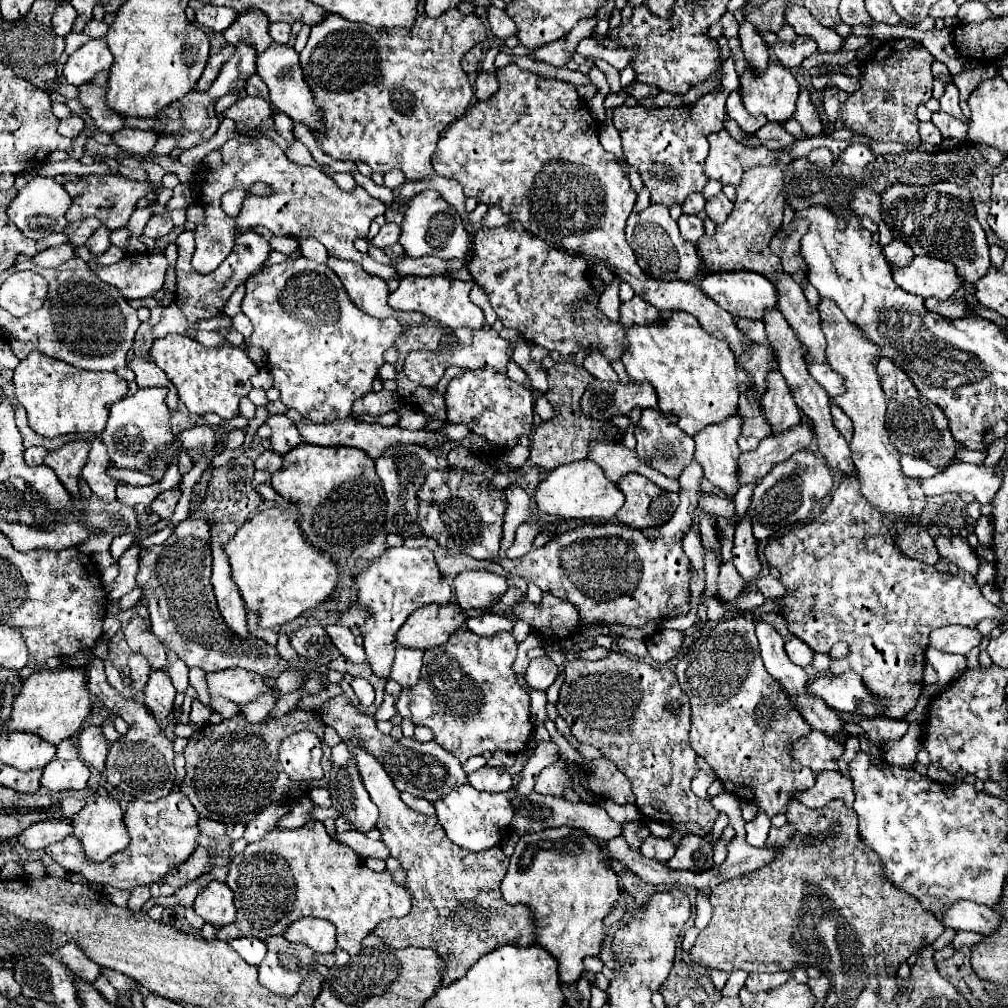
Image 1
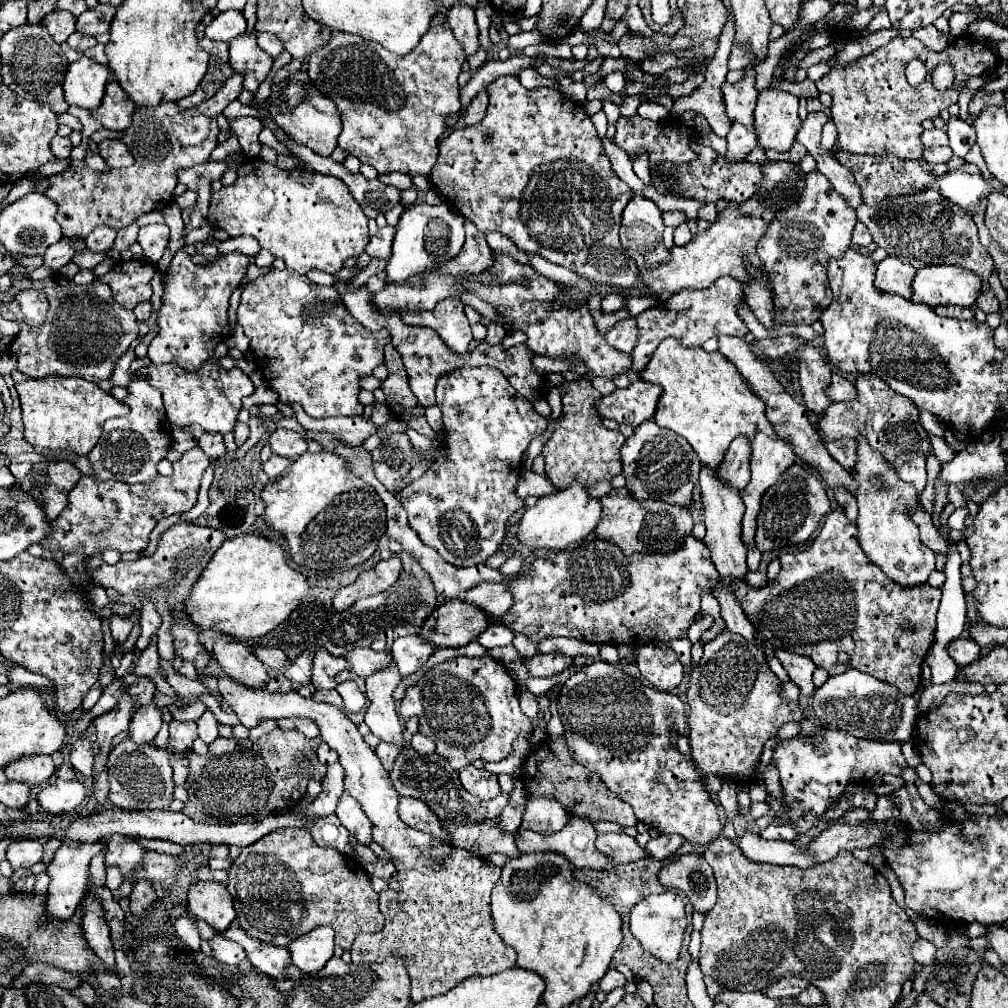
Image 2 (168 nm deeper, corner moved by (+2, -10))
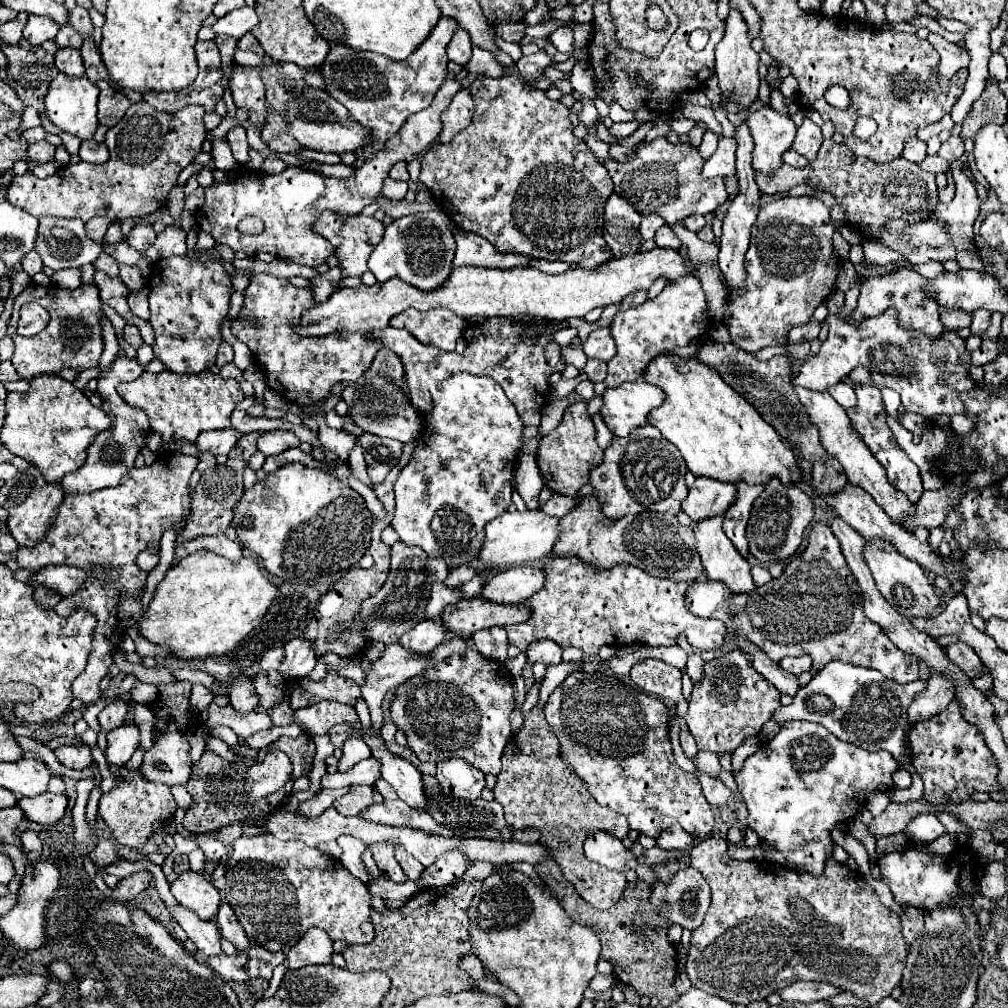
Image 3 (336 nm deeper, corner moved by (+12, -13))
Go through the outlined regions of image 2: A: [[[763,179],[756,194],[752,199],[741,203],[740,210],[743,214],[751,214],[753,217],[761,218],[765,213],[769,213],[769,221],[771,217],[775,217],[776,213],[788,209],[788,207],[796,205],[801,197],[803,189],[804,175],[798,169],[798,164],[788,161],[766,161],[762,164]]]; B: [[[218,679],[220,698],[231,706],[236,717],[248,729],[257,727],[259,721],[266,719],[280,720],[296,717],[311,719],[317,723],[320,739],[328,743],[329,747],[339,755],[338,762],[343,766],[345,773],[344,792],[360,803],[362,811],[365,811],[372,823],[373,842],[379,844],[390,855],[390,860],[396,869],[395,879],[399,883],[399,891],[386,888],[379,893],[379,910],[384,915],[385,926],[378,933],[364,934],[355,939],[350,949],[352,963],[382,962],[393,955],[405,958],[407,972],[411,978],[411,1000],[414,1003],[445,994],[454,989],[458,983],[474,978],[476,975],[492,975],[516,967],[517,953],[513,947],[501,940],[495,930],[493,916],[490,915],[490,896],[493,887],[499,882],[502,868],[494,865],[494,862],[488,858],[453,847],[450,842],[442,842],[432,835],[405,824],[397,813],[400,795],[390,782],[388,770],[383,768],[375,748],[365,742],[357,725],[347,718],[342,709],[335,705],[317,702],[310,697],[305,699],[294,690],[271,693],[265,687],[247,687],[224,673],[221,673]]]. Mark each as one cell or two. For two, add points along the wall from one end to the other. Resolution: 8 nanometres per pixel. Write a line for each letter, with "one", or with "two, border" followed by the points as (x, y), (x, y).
A: one
B: one

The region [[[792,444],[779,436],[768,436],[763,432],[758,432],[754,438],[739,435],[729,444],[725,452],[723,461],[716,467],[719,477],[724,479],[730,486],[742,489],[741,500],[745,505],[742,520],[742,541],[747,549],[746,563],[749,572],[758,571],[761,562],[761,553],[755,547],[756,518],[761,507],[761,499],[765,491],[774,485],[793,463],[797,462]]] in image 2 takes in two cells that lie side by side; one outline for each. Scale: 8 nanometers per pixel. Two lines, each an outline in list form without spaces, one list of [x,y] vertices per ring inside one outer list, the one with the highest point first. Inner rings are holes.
[[[758,432],[752,439],[752,452],[750,456],[750,471],[751,478],[746,487],[741,491],[741,500],[745,505],[745,511],[742,520],[742,541],[747,549],[746,563],[749,572],[758,571],[759,564],[761,562],[761,553],[759,549],[755,547],[755,534],[756,534],[756,518],[759,514],[761,507],[761,499],[765,491],[774,485],[793,463],[797,462],[792,444],[790,441],[784,440],[779,436],[768,436],[763,432]]]
[[[739,435],[729,444],[723,461],[716,467],[719,477],[730,486],[744,489],[751,478],[750,456],[752,440]]]

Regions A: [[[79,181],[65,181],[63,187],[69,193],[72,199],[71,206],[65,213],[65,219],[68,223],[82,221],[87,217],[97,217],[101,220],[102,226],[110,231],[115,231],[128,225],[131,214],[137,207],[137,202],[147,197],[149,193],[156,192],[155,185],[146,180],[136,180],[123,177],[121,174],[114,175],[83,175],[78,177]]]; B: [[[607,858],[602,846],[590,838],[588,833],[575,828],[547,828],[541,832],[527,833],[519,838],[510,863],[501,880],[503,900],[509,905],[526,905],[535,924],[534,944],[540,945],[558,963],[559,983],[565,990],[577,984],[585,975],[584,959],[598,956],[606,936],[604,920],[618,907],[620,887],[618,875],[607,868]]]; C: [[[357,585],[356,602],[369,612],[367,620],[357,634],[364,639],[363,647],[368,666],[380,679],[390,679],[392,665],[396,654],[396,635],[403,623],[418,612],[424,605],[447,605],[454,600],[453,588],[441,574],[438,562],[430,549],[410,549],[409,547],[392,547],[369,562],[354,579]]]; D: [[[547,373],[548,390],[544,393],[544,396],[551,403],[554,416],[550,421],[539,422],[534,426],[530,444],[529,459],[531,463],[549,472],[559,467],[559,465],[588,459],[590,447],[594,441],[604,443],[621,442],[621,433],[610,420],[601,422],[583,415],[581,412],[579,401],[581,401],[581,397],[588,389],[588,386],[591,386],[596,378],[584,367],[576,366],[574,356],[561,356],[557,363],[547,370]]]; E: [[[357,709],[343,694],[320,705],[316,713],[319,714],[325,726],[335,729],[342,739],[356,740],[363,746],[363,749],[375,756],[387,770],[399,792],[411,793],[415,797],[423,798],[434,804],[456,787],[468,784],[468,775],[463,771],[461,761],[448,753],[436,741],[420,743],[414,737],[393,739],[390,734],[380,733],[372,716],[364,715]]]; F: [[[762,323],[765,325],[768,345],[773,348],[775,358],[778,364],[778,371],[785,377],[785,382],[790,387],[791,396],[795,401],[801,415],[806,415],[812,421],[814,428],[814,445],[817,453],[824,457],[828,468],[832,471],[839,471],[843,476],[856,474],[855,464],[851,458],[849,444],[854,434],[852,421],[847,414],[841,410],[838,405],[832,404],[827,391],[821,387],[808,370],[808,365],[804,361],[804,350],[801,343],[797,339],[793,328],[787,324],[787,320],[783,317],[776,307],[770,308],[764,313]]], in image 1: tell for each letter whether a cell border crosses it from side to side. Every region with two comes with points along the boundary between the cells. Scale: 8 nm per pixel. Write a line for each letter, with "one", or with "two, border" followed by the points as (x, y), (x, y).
A: one
B: one
C: one
D: one
E: one
F: two, border (832, 404), (829, 407), (832, 424), (847, 443)

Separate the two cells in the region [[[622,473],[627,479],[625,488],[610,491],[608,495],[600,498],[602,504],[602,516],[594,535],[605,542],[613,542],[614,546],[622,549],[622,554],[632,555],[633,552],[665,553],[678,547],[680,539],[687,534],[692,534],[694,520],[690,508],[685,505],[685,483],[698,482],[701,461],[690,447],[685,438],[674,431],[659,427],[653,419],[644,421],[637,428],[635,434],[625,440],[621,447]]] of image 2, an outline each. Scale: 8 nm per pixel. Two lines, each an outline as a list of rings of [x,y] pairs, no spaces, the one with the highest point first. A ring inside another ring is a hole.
[[[653,419],[644,421],[635,434],[621,447],[622,473],[627,479],[625,488],[637,500],[655,499],[671,505],[685,505],[685,483],[698,482],[701,461],[685,438],[674,431],[659,427]]]
[[[613,488],[608,495],[600,498],[600,501],[602,516],[594,528],[594,535],[599,539],[605,539],[605,542],[613,542],[614,546],[619,546],[622,554],[665,553],[677,548],[682,537],[692,534],[694,520],[688,507],[671,505],[655,499],[637,500],[627,488]]]

